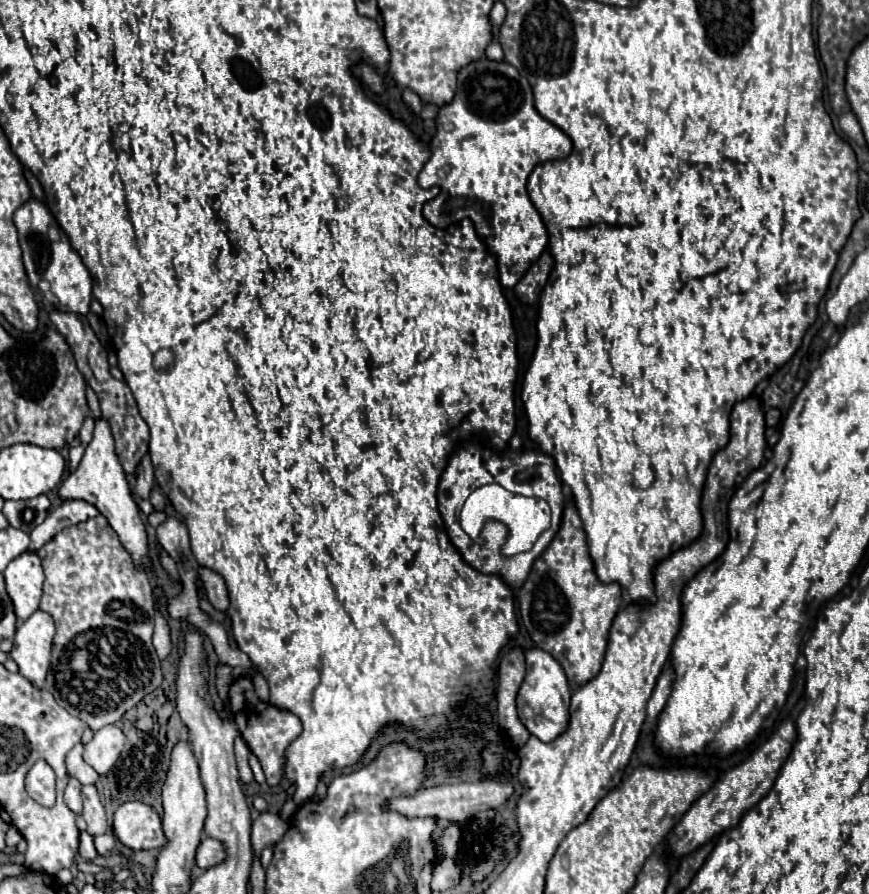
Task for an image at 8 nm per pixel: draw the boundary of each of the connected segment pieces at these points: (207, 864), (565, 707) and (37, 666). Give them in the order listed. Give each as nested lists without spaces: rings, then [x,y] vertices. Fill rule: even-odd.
[[[205,838],[201,840],[199,848],[197,848],[197,856],[195,856],[195,864],[203,870],[211,868],[213,864],[219,864],[221,860],[225,860],[225,850],[221,848],[221,844],[217,844],[217,840],[213,838]]]
[[[531,648],[525,654],[525,662],[527,662],[527,672],[517,692],[517,714],[519,720],[525,724],[525,728],[529,730],[529,734],[537,736],[541,742],[551,742],[569,726],[571,688],[561,664],[549,652],[541,648]],[[527,708],[531,710],[531,716],[525,716]]]
[[[43,610],[31,614],[15,632],[11,658],[19,664],[19,672],[37,688],[43,688],[49,672],[53,634],[53,618]]]

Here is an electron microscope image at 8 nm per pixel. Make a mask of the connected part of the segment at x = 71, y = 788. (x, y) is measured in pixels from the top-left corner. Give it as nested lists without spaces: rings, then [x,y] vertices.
[[[69,778],[69,784],[65,788],[65,804],[75,812],[83,812],[83,802],[81,802],[81,784],[75,778]]]

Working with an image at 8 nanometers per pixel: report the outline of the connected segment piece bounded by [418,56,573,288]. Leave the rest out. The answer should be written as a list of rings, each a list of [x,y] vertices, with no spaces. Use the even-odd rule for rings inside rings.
[[[479,58],[463,66],[457,74],[457,90],[455,96],[449,104],[439,108],[439,114],[435,118],[437,132],[431,138],[429,150],[431,158],[423,166],[418,176],[418,183],[423,188],[439,186],[439,194],[425,202],[423,206],[423,216],[437,228],[447,228],[449,224],[471,218],[475,224],[475,230],[479,238],[485,242],[485,246],[493,252],[499,254],[495,256],[501,260],[501,276],[499,284],[503,288],[513,288],[517,280],[529,270],[529,266],[541,256],[541,252],[549,244],[549,234],[547,228],[541,220],[541,214],[533,206],[533,202],[527,196],[527,178],[531,170],[545,162],[545,160],[559,160],[569,156],[573,144],[561,128],[557,128],[553,122],[545,120],[533,106],[533,90],[527,82],[525,76],[519,74],[519,70],[505,60],[489,60],[489,58]],[[443,168],[447,174],[439,178],[437,170]]]

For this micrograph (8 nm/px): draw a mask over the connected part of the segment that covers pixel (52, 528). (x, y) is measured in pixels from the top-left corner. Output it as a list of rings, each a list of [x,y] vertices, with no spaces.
[[[63,500],[59,508],[55,508],[53,512],[49,512],[47,520],[43,524],[39,524],[33,532],[31,532],[31,546],[29,550],[37,552],[43,544],[47,544],[59,530],[85,522],[93,516],[97,516],[97,508],[85,500]]]

